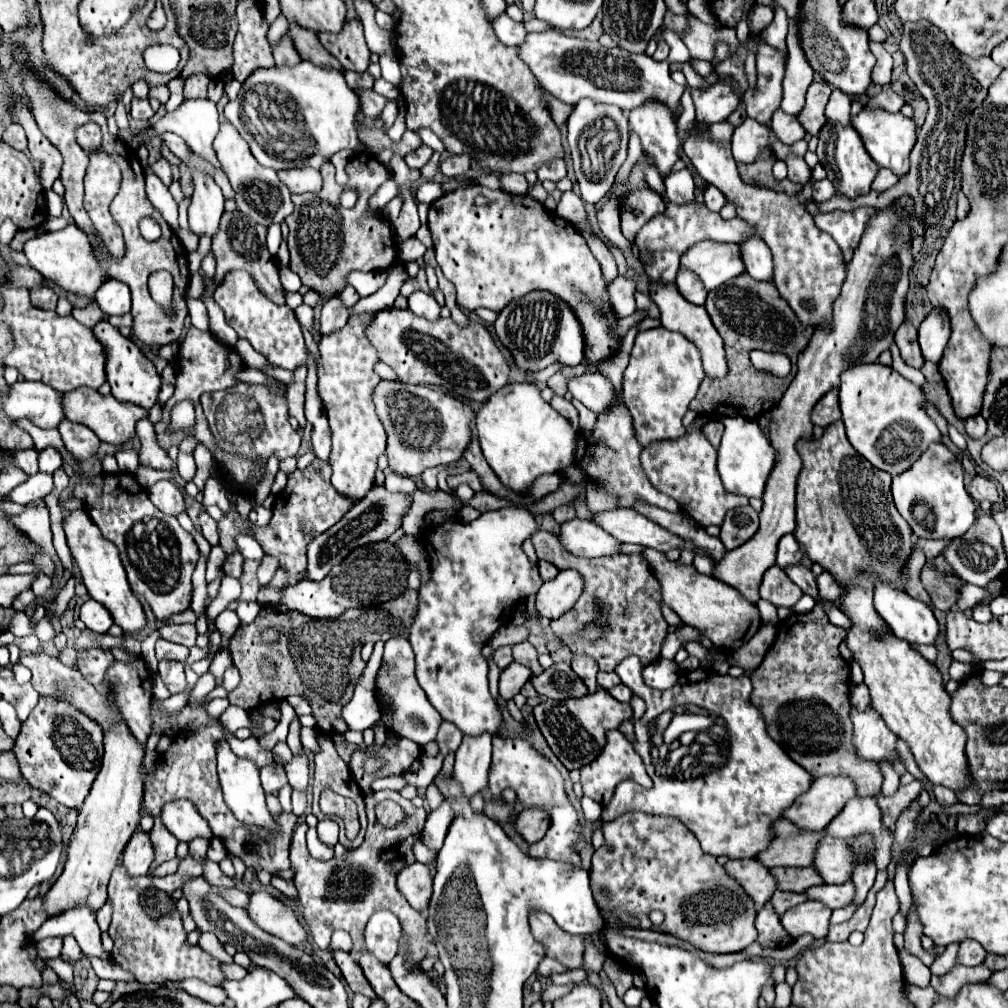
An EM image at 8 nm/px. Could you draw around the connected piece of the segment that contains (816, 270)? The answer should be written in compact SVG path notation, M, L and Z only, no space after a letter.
M724 120L718 124L704 124L704 128L708 128L708 136L712 136L712 140L696 140L694 136L684 140L684 152L692 160L696 172L720 188L724 196L738 206L740 218L756 226L774 256L774 284L778 292L788 300L796 316L800 316L800 320L810 326L818 326L830 320L832 302L840 294L840 286L846 278L846 264L842 262L838 244L826 232L816 228L812 216L804 208L812 196L812 180L804 184L802 192L796 196L786 196L782 192L744 184L738 176L736 162L732 160L730 152L734 126Z

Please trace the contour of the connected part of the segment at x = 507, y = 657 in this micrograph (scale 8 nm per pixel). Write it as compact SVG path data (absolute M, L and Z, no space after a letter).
M500 646L500 648L494 652L494 662L498 664L500 670L504 670L504 668L512 662L512 646Z

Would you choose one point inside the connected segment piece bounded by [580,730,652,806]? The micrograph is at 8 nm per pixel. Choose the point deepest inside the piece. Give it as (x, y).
(619, 761)

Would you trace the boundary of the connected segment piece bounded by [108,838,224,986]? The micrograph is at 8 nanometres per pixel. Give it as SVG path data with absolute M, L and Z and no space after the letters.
M194 838L188 844L190 852L180 861L182 863L180 863L178 871L164 877L128 876L122 866L114 868L110 884L108 884L108 900L110 900L110 906L112 906L112 924L110 924L108 932L114 940L114 950L112 950L110 956L124 970L132 972L138 982L142 982L142 984L150 984L150 982L162 984L166 980L178 982L178 980L186 980L186 978L200 978L200 980L216 986L224 980L224 976L220 972L220 962L214 956L202 952L202 948L190 946L186 942L186 932L182 928L182 920L180 920L178 910L174 910L172 914L162 916L160 920L152 920L146 914L144 904L140 904L150 886L156 886L156 888L164 890L171 897L176 888L180 888L186 880L201 876L203 862L206 860L206 850L208 850L209 845L210 840Z

